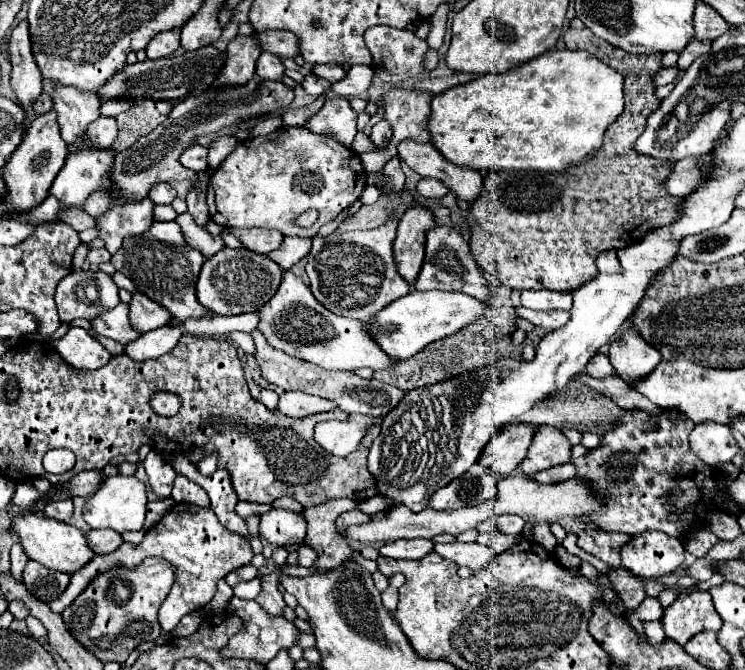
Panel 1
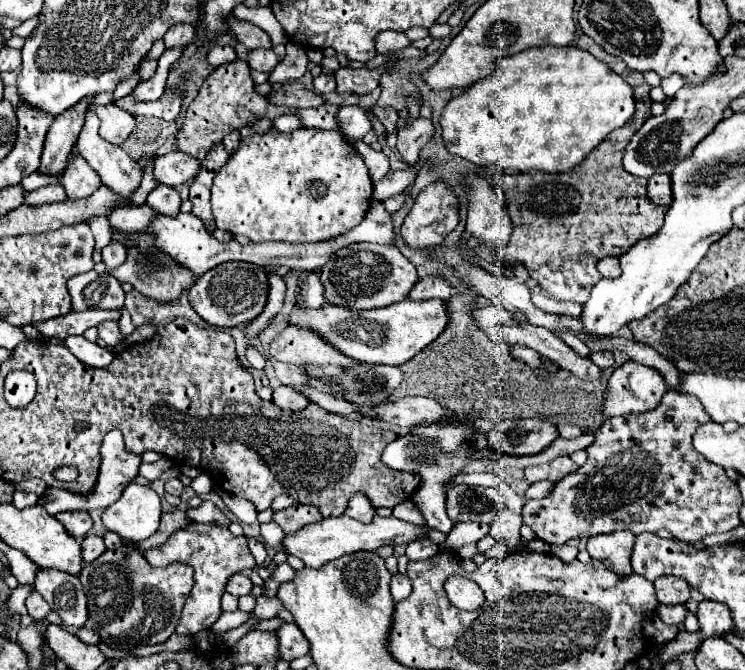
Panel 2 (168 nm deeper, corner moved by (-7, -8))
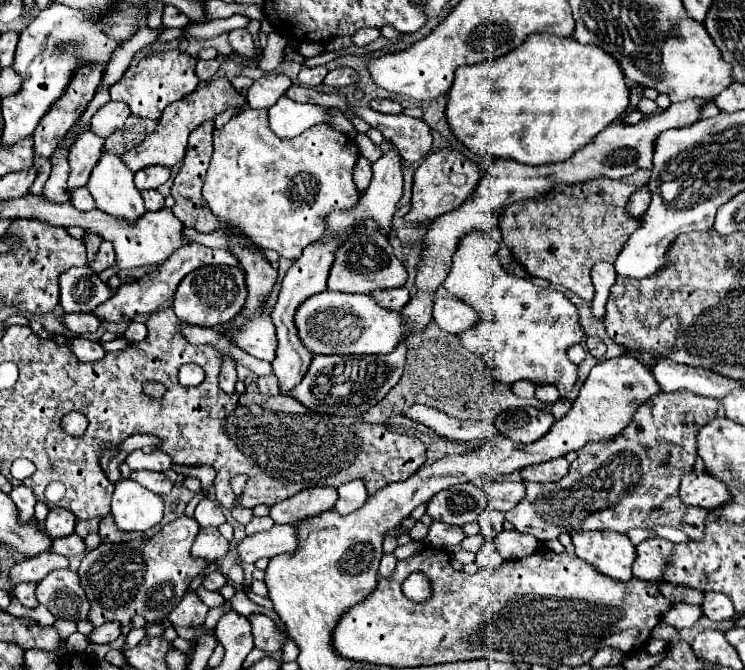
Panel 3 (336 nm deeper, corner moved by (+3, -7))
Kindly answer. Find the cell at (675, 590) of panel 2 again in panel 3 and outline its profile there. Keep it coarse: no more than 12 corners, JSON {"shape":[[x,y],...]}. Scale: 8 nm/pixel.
{"shape":[[658,584],[670,602],[700,604],[704,594],[686,586]]}

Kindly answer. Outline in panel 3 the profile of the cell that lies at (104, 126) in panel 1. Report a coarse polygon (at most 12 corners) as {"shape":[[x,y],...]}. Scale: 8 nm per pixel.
{"shape":[[108,102],[92,116],[90,132],[108,138],[124,126],[130,110]]}

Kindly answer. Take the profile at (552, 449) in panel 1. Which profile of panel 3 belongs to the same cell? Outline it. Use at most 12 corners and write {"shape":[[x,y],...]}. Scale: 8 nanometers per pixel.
{"shape":[[566,458],[526,466],[524,482],[558,482],[566,476]]}

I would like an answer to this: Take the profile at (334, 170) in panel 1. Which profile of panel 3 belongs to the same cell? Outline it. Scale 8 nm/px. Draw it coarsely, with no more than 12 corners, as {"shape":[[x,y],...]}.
{"shape":[[266,110],[214,132],[202,194],[258,248],[296,260],[352,210],[356,142],[292,140]]}

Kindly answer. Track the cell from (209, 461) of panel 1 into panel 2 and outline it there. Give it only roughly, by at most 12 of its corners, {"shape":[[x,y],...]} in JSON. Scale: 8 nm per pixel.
{"shape":[[203,471],[191,481],[197,494],[213,490],[213,480]]}

